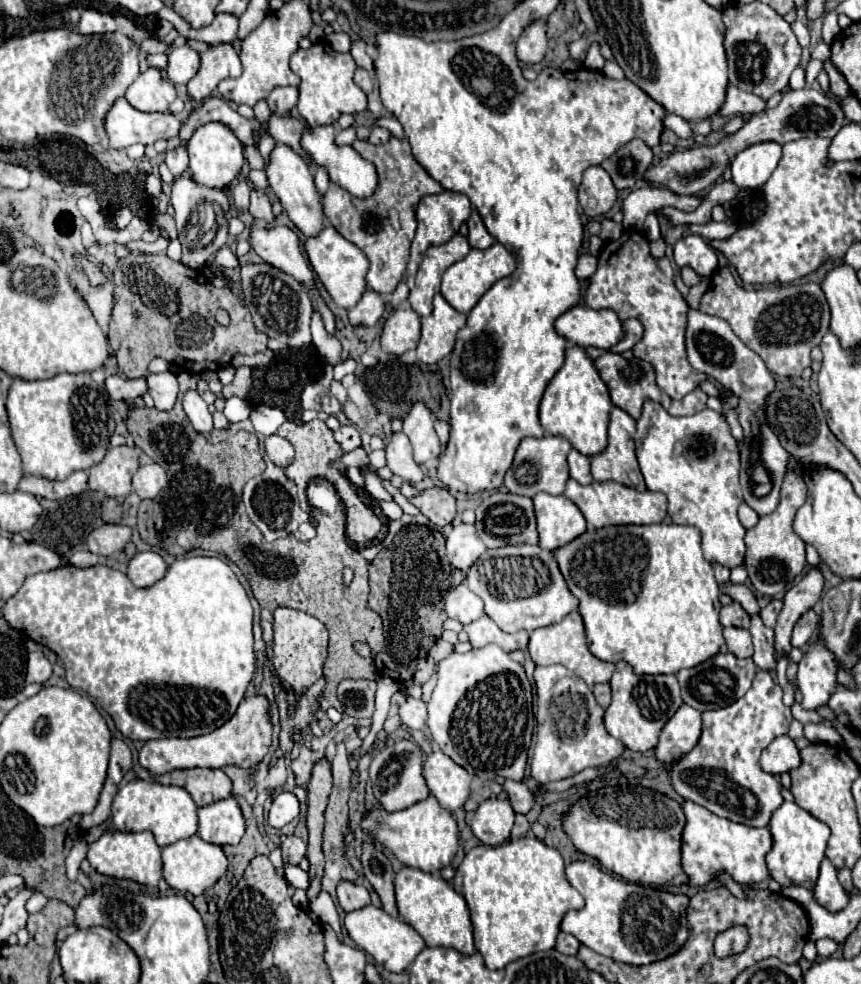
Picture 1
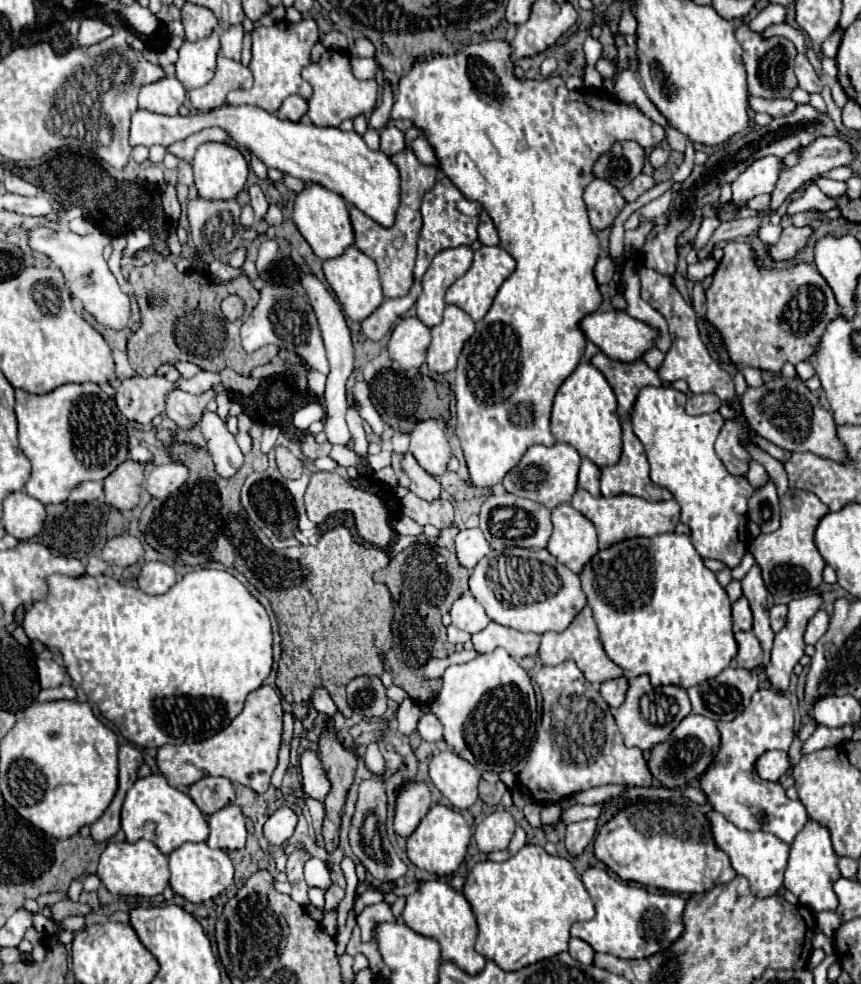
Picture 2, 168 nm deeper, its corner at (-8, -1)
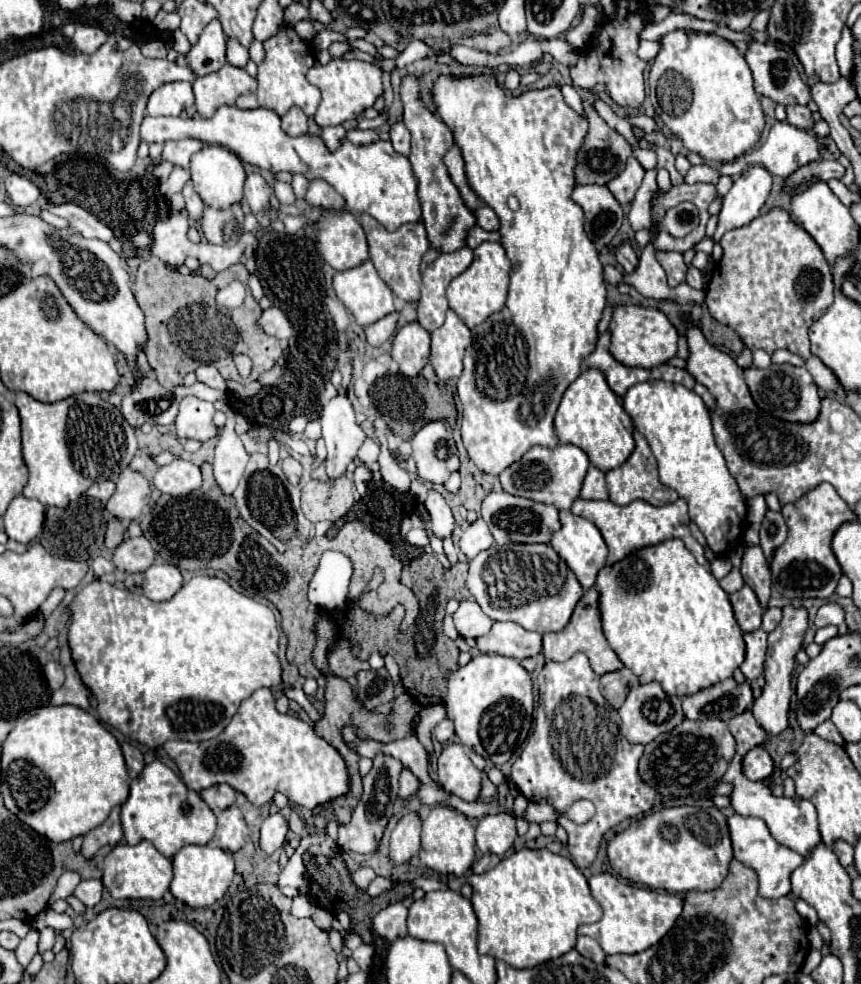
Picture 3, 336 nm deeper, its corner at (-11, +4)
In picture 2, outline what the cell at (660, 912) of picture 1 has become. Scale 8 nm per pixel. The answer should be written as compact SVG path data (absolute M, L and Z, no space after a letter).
M596 867L584 871L582 881L594 901L596 917L574 923L570 933L572 937L590 943L596 953L610 953L622 959L644 959L670 947L682 935L682 911L686 901L680 895L652 895L644 887L620 883Z

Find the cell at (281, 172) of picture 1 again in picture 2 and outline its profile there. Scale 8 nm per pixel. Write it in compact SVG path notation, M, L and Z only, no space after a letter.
M316 183L306 185L306 189L296 195L292 219L320 261L340 257L346 247L354 245L354 229L348 215L348 203L340 195Z

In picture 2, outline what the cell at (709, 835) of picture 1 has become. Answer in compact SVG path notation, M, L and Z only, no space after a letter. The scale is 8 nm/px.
M712 811L708 813L708 821L714 829L714 841L716 845L728 853L732 867L738 875L744 875L750 883L750 889L756 897L770 897L776 895L782 889L782 875L788 863L788 851L790 847L780 841L778 837L774 837L772 833L766 831L744 831L738 829L736 825L732 825L730 821L726 821L726 817L722 817L720 813Z

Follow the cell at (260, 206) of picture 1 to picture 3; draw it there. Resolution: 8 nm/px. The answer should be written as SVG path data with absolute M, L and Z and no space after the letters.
M249 174L245 182L245 200L251 206L251 212L257 214L269 206L271 188L267 186L265 178L261 174Z

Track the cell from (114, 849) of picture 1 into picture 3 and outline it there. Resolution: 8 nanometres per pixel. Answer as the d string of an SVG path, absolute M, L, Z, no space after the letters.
M141 840L135 846L117 844L105 856L105 870L103 870L103 884L113 898L151 898L159 900L169 890L173 878L172 860L165 858L151 842Z

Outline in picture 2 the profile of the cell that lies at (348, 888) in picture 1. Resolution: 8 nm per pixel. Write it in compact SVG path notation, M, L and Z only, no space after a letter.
M386 901L376 903L366 907L360 915L358 915L358 925L362 929L362 941L372 941L376 935L376 925L380 923L388 923L388 921L396 921L392 915L392 909Z

